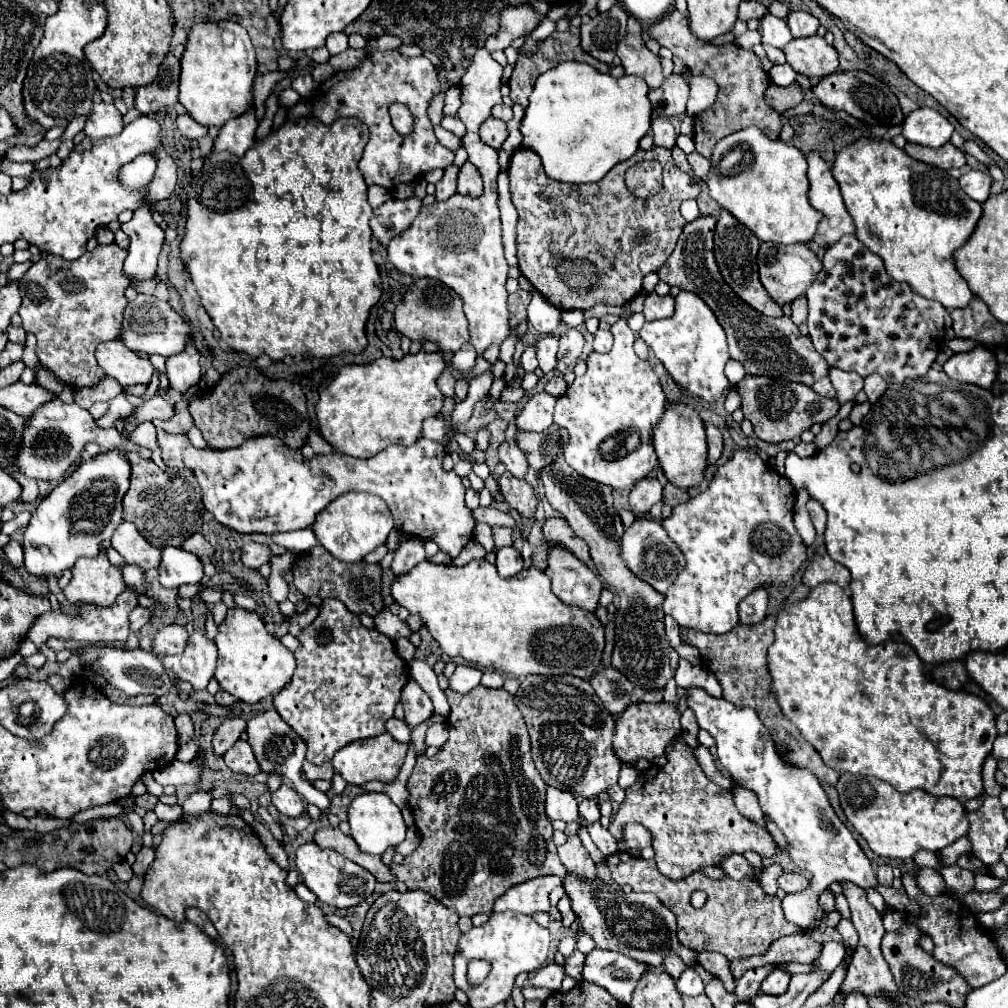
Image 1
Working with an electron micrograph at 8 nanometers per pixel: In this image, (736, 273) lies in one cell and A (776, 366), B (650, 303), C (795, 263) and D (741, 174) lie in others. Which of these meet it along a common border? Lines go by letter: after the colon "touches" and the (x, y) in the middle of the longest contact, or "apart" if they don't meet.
A: touches (729, 285)
B: apart
C: touches (761, 282)
D: touches (741, 224)

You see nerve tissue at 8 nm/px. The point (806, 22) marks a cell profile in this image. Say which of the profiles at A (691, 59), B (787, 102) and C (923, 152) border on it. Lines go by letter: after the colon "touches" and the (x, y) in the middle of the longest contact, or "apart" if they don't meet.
A: apart
B: apart
C: apart

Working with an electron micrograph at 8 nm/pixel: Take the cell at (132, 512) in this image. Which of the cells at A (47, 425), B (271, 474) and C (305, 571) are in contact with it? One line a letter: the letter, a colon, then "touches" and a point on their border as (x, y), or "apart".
A: touches (139, 453)
B: touches (196, 480)
C: apart

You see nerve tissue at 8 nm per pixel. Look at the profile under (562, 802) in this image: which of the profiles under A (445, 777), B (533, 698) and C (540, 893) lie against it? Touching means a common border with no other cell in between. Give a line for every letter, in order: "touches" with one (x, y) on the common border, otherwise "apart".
A: touches (544, 805)
B: touches (564, 789)
C: apart

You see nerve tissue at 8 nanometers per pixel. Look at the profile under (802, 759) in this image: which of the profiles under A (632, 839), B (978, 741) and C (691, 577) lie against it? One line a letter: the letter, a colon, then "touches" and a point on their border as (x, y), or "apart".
A: apart
B: touches (781, 708)
C: touches (709, 632)

